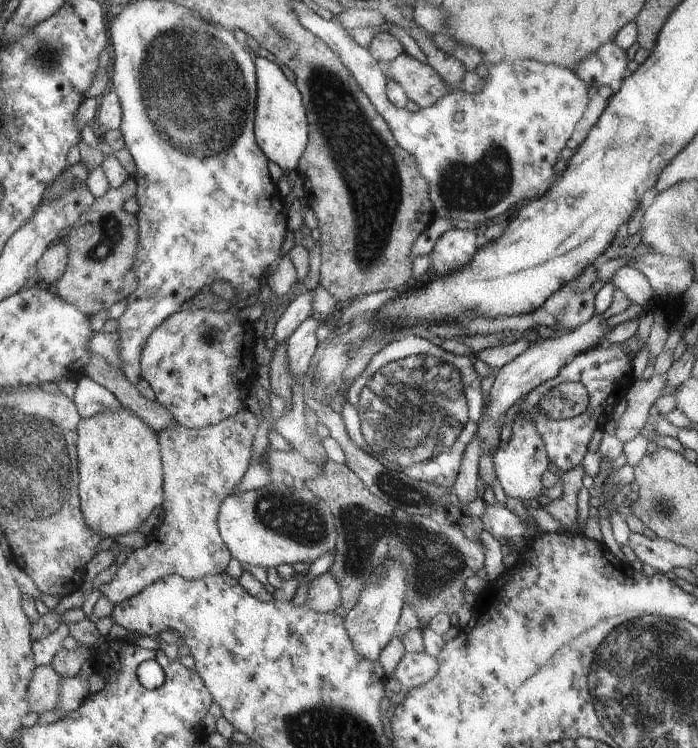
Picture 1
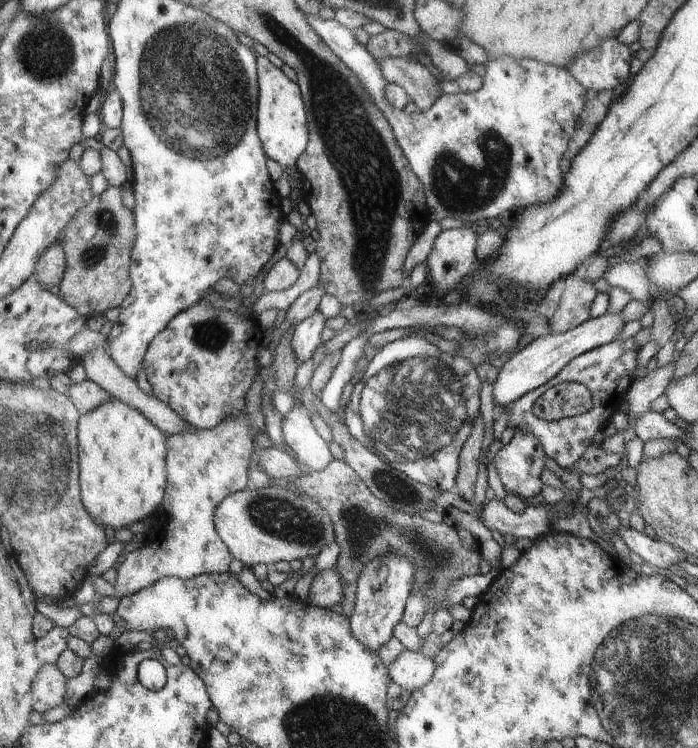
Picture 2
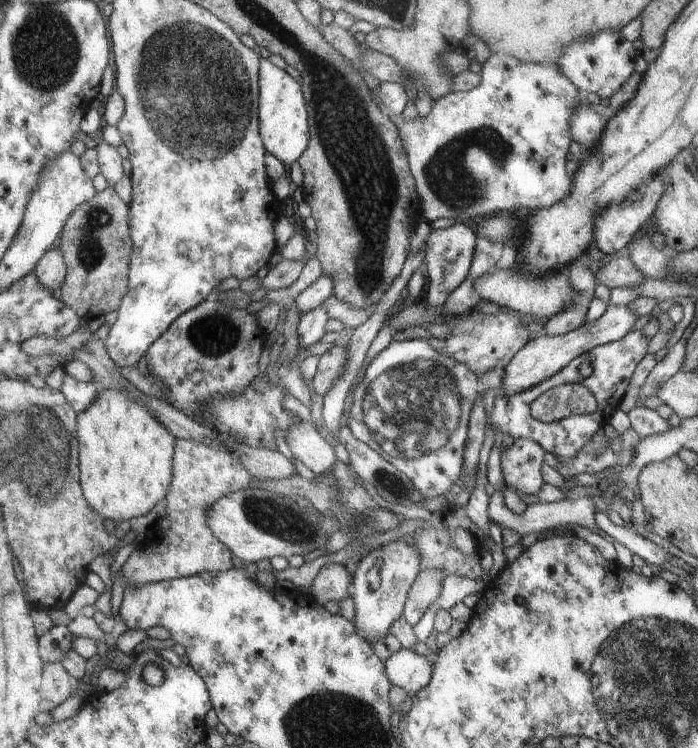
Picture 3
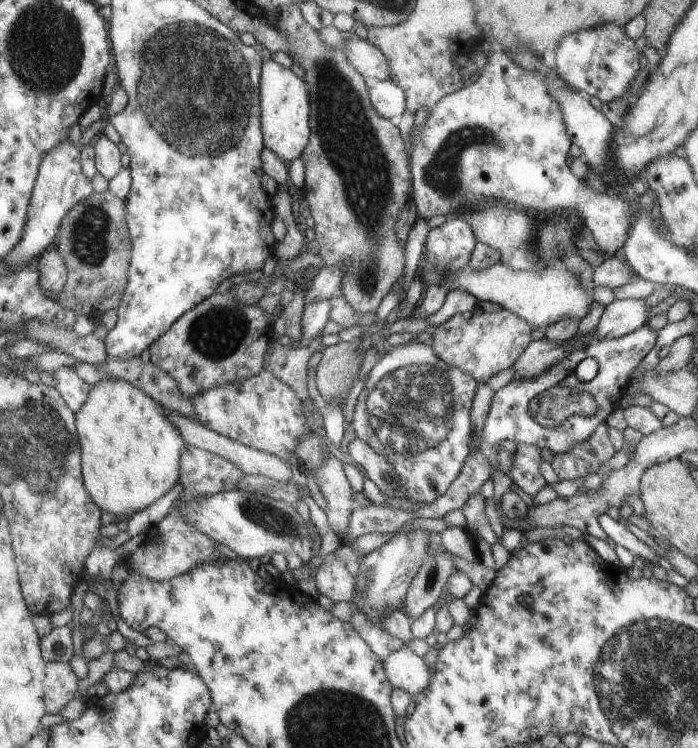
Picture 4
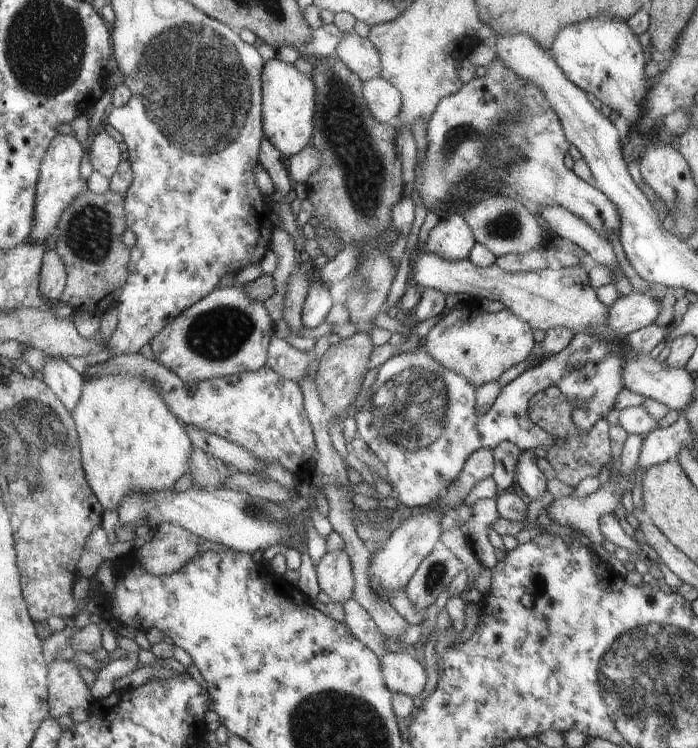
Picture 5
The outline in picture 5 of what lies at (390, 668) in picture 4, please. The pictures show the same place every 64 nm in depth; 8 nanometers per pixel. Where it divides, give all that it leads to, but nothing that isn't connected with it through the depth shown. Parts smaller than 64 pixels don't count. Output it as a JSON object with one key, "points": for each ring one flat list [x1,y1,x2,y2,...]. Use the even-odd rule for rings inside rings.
{"points":[[401,652,401,654,385,654,379,658,381,662,381,674,385,680,385,686,395,694,407,694,417,700,417,694,425,686,425,672,421,664,413,658,413,654]]}

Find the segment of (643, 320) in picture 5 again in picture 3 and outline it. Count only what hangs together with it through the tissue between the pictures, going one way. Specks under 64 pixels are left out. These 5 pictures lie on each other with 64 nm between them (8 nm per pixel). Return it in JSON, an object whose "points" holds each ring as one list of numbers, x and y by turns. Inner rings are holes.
{"points":[[607,304,607,310,593,324,585,324,583,322,579,328,571,330,565,336,541,336,541,338,529,340,529,344,525,344,513,356,513,360,503,368,505,370,505,378,503,378,503,386,499,388,499,392,503,390,503,394,513,396,513,394,517,394,521,390,533,388,541,380,547,380,549,376,553,376,555,372,559,372,561,368,565,368,565,364,569,364,579,354,589,352,595,346,603,346,603,344,621,340,625,334,631,332,631,328,635,326,635,322,641,318,641,316,635,314,635,310,631,306,633,304,615,304,615,306]]}

